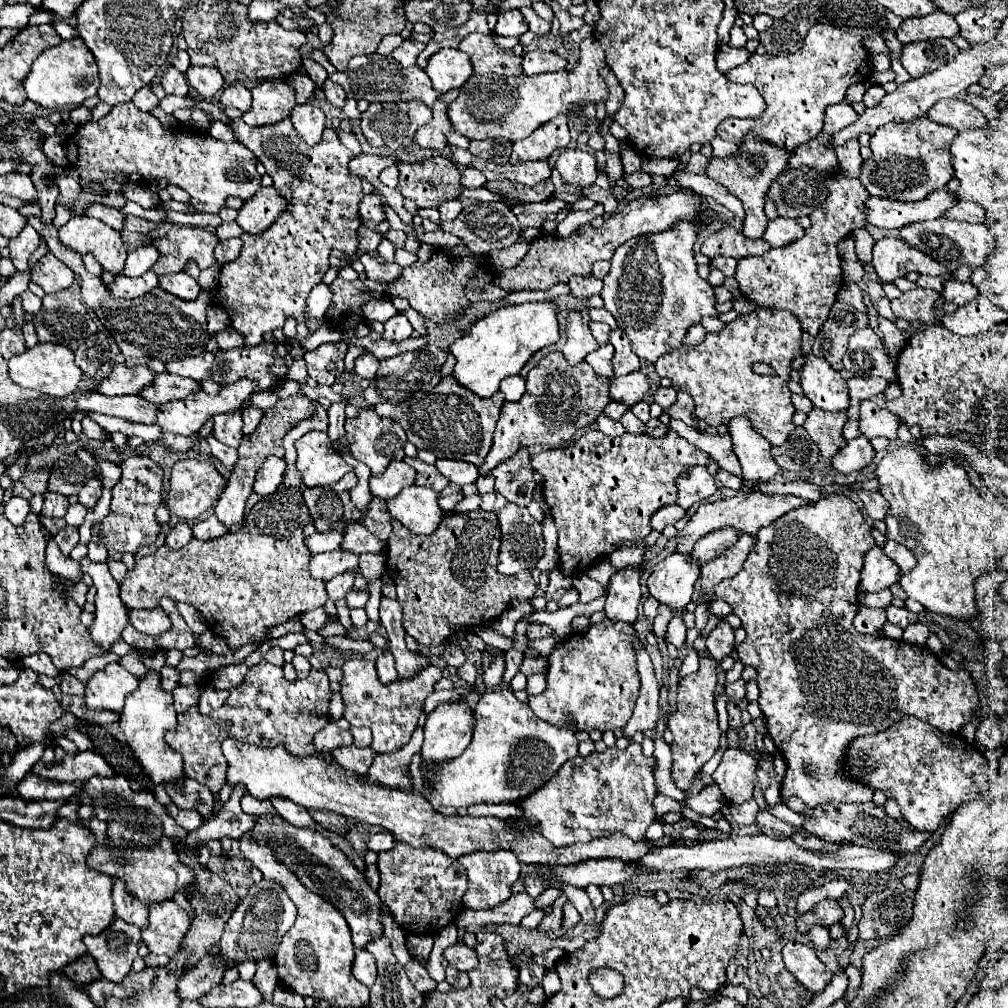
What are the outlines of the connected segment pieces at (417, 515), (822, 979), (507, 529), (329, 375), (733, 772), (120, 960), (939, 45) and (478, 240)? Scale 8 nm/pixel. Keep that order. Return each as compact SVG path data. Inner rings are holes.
M415 484L387 500L387 510L391 518L415 534L431 534L443 520L443 510L437 506L437 492Z
M787 942L783 946L785 968L811 992L821 992L831 982L831 970L817 958L815 950L809 950L803 942Z
M505 504L497 512L497 520L499 520L499 528L501 528L501 548L499 548L499 556L497 556L497 572L511 576L525 568L529 568L529 570L535 568L537 560L543 556L543 546L545 546L543 524L537 522L525 506L517 506L517 504Z
M335 342L335 344L321 344L319 348L305 352L305 362L309 376L315 378L319 384L333 386L339 376L345 374L345 358L347 344Z
M727 748L719 768L713 774L715 784L721 788L727 802L741 804L753 798L757 758L741 748Z
M115 918L107 930L97 936L85 936L83 942L87 952L95 958L101 976L111 982L119 982L131 970L141 944L141 932L131 928L125 920Z
M947 38L911 42L911 44L903 46L901 64L913 78L919 78L919 76L933 72L939 66L951 62L957 52L959 52L959 48Z
M473 202L471 206L463 208L459 218L455 218L453 222L439 222L439 226L441 226L443 232L449 232L449 234L461 238L467 244L467 248L477 256L489 256L491 252L509 248L521 236L517 216L503 202L483 202L483 204Z

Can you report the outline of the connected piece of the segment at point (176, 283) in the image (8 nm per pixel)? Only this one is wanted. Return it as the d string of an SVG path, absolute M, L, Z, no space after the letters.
M179 272L179 274L167 274L161 280L161 288L179 300L197 300L201 294L201 286L197 280L193 280L189 274Z

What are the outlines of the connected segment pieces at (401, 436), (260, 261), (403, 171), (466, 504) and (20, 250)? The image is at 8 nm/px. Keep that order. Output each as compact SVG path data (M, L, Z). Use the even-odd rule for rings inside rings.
M361 408L357 418L349 418L345 422L345 430L347 430L347 440L349 440L351 456L361 460L361 462L365 462L371 468L373 476L383 474L391 460L403 460L405 458L403 446L407 442L407 436L403 432L403 428L395 420L379 416L373 408ZM379 438L381 438L381 442L379 442Z
M235 118L231 124L237 140L245 144L257 160L265 166L267 174L273 178L273 186L277 192L289 200L287 208L281 212L279 220L271 224L259 236L241 236L243 248L237 260L225 264L219 276L219 290L221 290L221 308L229 314L231 326L245 336L245 344L259 344L263 342L265 332L273 332L275 328L283 328L285 318L293 316L297 322L305 322L305 298L313 286L321 282L329 268L329 252L333 248L341 248L345 254L355 254L359 250L357 228L361 226L359 220L359 202L363 198L363 186L359 178L349 174L349 160L353 152L347 150L337 134L327 128L323 140L315 146L307 146L295 132L291 118L271 124L271 126L247 126L241 118Z
M437 156L423 162L403 162L397 168L399 192L419 208L437 208L461 194L461 174L449 158Z
M469 496L469 498L463 498L461 502L455 504L453 510L445 512L445 516L457 514L457 512L471 512L471 510L477 510L477 508L479 508L479 502L481 502L481 496Z
M27 224L27 228L23 228L21 236L17 236L15 240L9 242L9 250L11 250L11 260L15 264L17 270L27 270L27 260L29 256L37 250L39 246L39 236L37 230L33 226Z

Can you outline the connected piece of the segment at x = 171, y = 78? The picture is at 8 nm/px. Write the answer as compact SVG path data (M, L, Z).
M175 66L167 68L167 72L161 78L161 86L163 86L163 90L165 90L167 96L169 94L177 94L177 96L187 96L189 94L187 80L185 80L185 76Z

